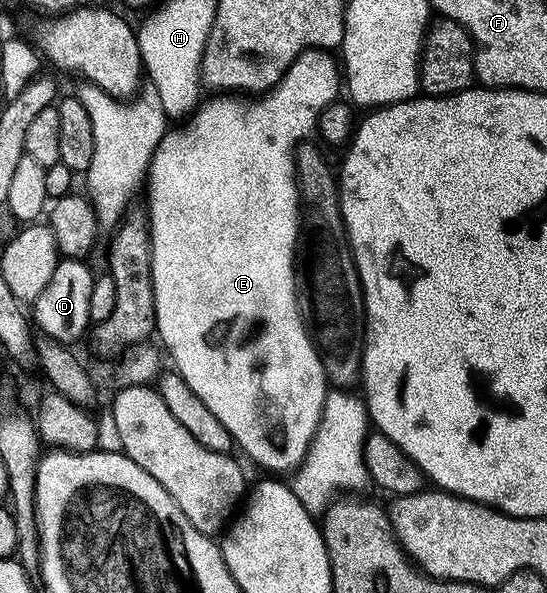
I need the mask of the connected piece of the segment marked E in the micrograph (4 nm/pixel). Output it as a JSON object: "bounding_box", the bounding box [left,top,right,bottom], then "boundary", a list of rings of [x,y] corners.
{"bounding_box":[144,49,340,473],"boundary":[[[311,49],[309,51],[301,51],[296,57],[296,61],[292,63],[289,69],[286,70],[284,77],[279,81],[276,86],[270,88],[269,91],[265,92],[261,97],[254,97],[251,103],[245,103],[245,98],[242,97],[210,97],[210,99],[201,104],[183,122],[183,127],[167,130],[166,135],[160,141],[157,148],[154,150],[154,155],[150,158],[150,166],[148,168],[148,174],[144,180],[144,193],[150,198],[148,202],[148,218],[150,220],[150,256],[152,257],[152,263],[150,268],[152,269],[152,289],[154,290],[154,300],[156,301],[156,321],[158,326],[156,328],[157,338],[162,338],[161,346],[164,348],[165,354],[174,362],[173,370],[180,377],[184,377],[184,381],[188,381],[188,389],[192,389],[192,393],[196,393],[196,397],[200,397],[200,401],[204,401],[204,405],[208,405],[208,409],[212,409],[212,413],[216,413],[216,421],[222,422],[224,429],[228,429],[228,433],[233,437],[237,450],[242,450],[248,458],[254,463],[259,463],[263,467],[263,472],[266,473],[278,473],[274,471],[287,471],[287,473],[293,472],[300,464],[302,459],[306,456],[306,450],[308,445],[312,441],[312,437],[316,433],[318,423],[322,419],[322,410],[324,409],[324,401],[326,400],[326,393],[328,390],[328,384],[326,382],[326,374],[324,373],[324,365],[322,364],[321,357],[318,356],[318,347],[310,340],[310,335],[306,332],[306,327],[302,324],[302,315],[298,312],[298,295],[294,292],[294,246],[300,243],[300,231],[298,235],[298,223],[300,224],[300,196],[298,193],[298,180],[294,173],[294,152],[299,146],[300,141],[305,140],[307,137],[315,134],[318,126],[318,118],[320,113],[328,105],[332,105],[339,98],[338,87],[340,91],[340,63],[337,58],[334,59],[329,50],[326,49]]]}

